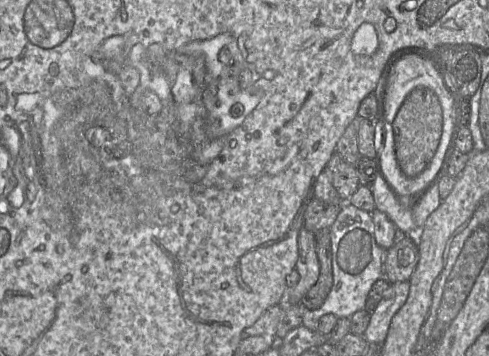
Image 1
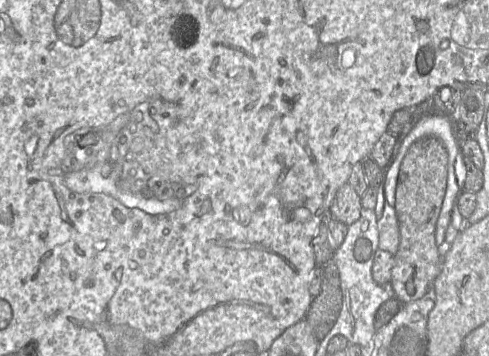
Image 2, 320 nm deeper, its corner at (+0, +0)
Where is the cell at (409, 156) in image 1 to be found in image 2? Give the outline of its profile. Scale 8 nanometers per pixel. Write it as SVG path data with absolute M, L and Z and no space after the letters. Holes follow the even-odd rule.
M421 136L407 149L396 188L395 210L400 243L394 255L390 286L403 304L423 298L442 270L443 249L436 244L436 223L447 190L449 156L445 144L435 136Z

